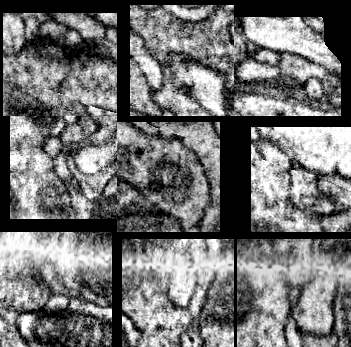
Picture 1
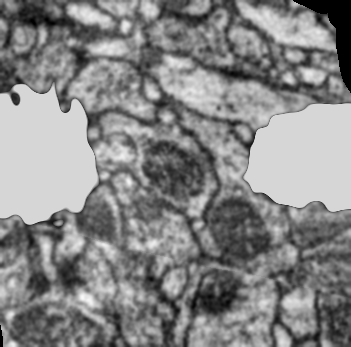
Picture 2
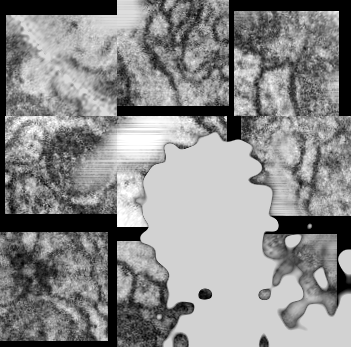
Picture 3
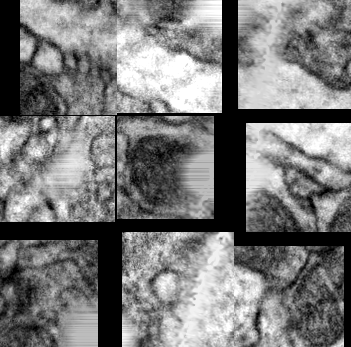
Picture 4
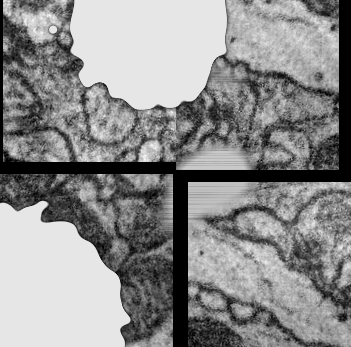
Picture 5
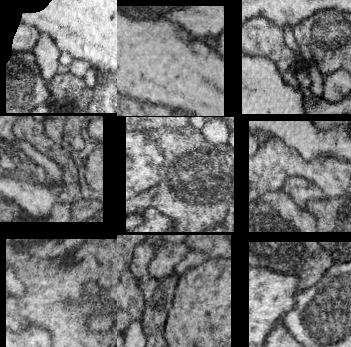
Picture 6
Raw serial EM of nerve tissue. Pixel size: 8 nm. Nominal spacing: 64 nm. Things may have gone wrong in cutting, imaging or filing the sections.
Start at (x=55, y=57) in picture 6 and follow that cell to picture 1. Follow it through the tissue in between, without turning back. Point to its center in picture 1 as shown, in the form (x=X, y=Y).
(x=11, y=31)

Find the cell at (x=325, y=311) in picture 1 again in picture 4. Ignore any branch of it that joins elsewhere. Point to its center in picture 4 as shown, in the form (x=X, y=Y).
(x=273, y=322)

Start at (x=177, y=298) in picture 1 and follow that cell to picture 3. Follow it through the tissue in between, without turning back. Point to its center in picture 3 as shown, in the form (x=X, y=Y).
(x=291, y=148)

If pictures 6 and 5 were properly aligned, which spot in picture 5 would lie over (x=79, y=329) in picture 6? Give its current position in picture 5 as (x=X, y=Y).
(x=91, y=137)

